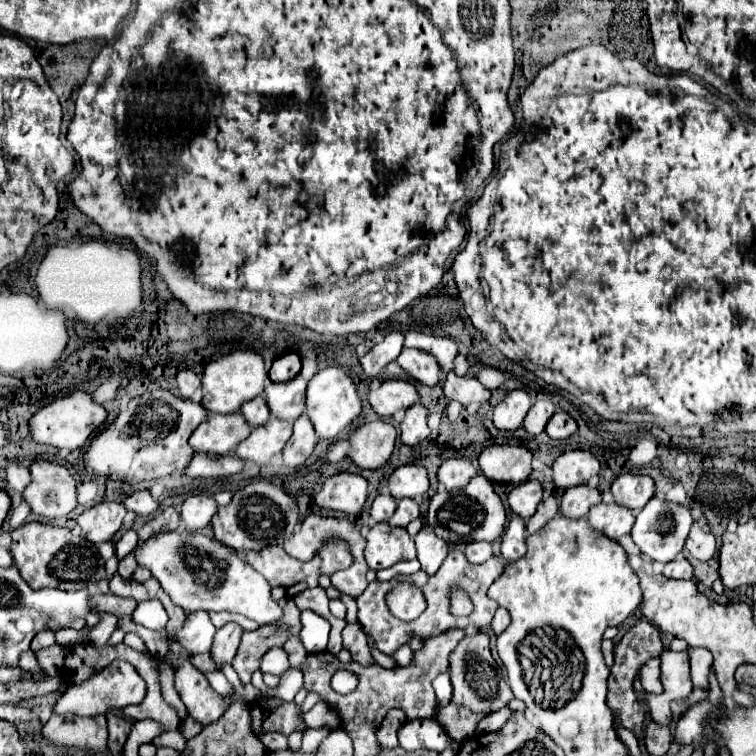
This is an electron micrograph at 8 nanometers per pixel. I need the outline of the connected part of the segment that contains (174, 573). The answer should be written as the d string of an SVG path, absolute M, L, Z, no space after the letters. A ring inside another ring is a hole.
M168 531L168 533L154 533L150 539L140 541L136 545L136 561L142 567L150 569L152 577L156 577L160 581L160 585L166 593L176 593L176 605L180 605L186 611L198 611L198 609L232 611L232 613L246 615L248 619L254 619L260 625L273 624L282 619L282 609L272 599L268 581L256 569L248 567L248 563L244 563L234 549L220 545L220 541L216 541L212 535L206 535L202 531L196 531L194 535L190 535L188 543L184 543L184 539L180 539L180 531ZM188 543L192 543L192 547L196 547L200 555L208 555L214 561L218 561L218 559L228 561L228 569L226 569L220 585L210 589L184 563L184 545L188 545Z

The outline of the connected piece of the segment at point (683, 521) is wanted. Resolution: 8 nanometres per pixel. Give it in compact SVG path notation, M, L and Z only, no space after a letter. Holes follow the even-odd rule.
M652 497L648 501L648 505L636 517L636 523L632 527L632 539L634 539L634 543L638 545L638 549L644 555L648 555L654 561L668 563L668 561L676 559L678 553L682 553L684 541L688 539L692 523L694 523L694 519L690 515L690 507L688 505L678 505L678 503L670 503L670 501ZM676 523L680 523L680 531L674 531Z

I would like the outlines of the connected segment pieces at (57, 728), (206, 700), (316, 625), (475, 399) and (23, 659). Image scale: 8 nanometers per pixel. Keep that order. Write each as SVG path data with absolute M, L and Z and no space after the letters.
M52 715L42 729L44 737L60 745L80 745L94 753L106 749L108 727L104 715L80 717L80 715Z
M168 639L168 649L180 659L180 665L176 667L176 689L188 709L188 715L202 725L218 721L230 707L230 701L212 689L206 675L192 665L192 655L174 639Z
M304 611L302 613L302 629L300 629L300 639L306 647L308 653L322 653L328 645L328 635L330 635L330 623L316 615L314 611Z
M450 371L444 379L444 395L446 399L460 401L464 407L468 407L470 403L486 403L490 399L490 389L486 389L474 377L458 377L454 371Z
M26 651L26 653L20 655L20 667L26 669L26 671L42 673L42 675L44 675L44 671L42 671L42 667L38 667L38 661L36 661L36 657L34 657L32 651Z

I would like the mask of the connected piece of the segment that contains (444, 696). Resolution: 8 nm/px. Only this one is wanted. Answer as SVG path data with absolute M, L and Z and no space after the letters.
M442 673L434 679L434 691L436 691L436 697L438 697L438 705L440 707L446 707L450 703L450 697L452 697L452 683L450 683L450 675L448 673Z

